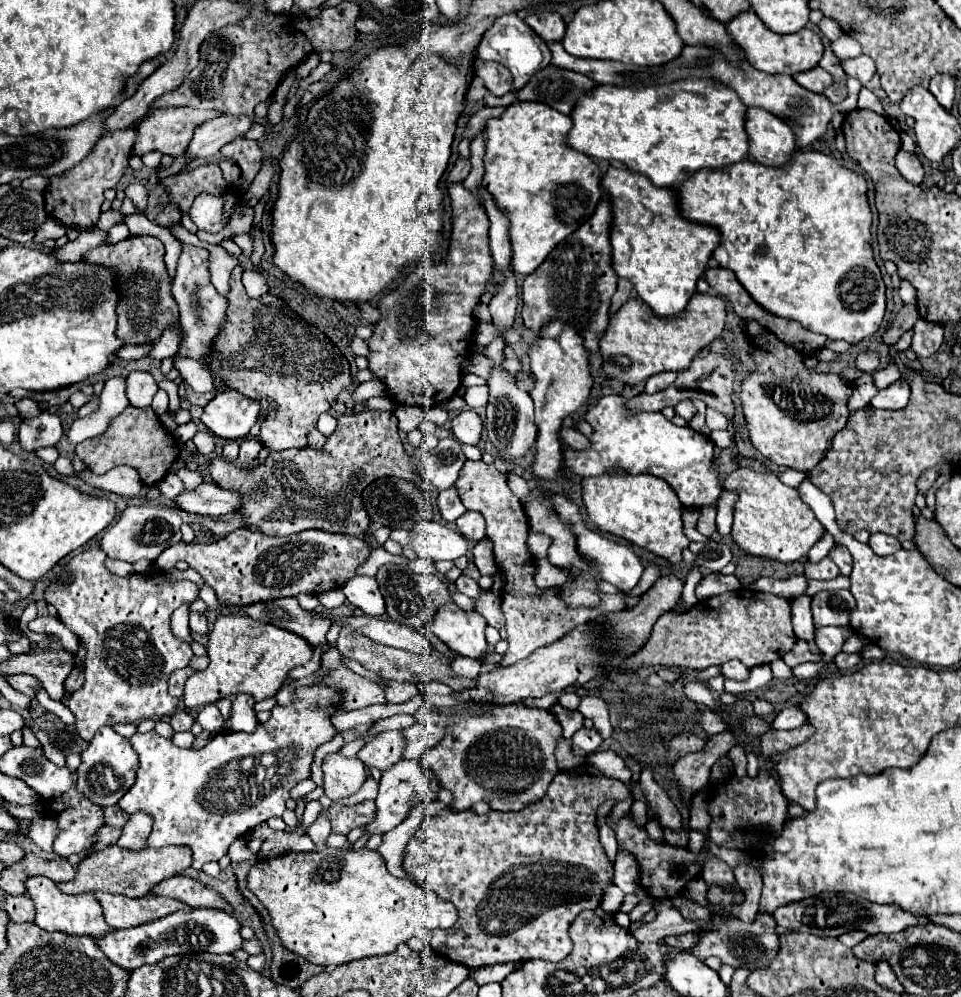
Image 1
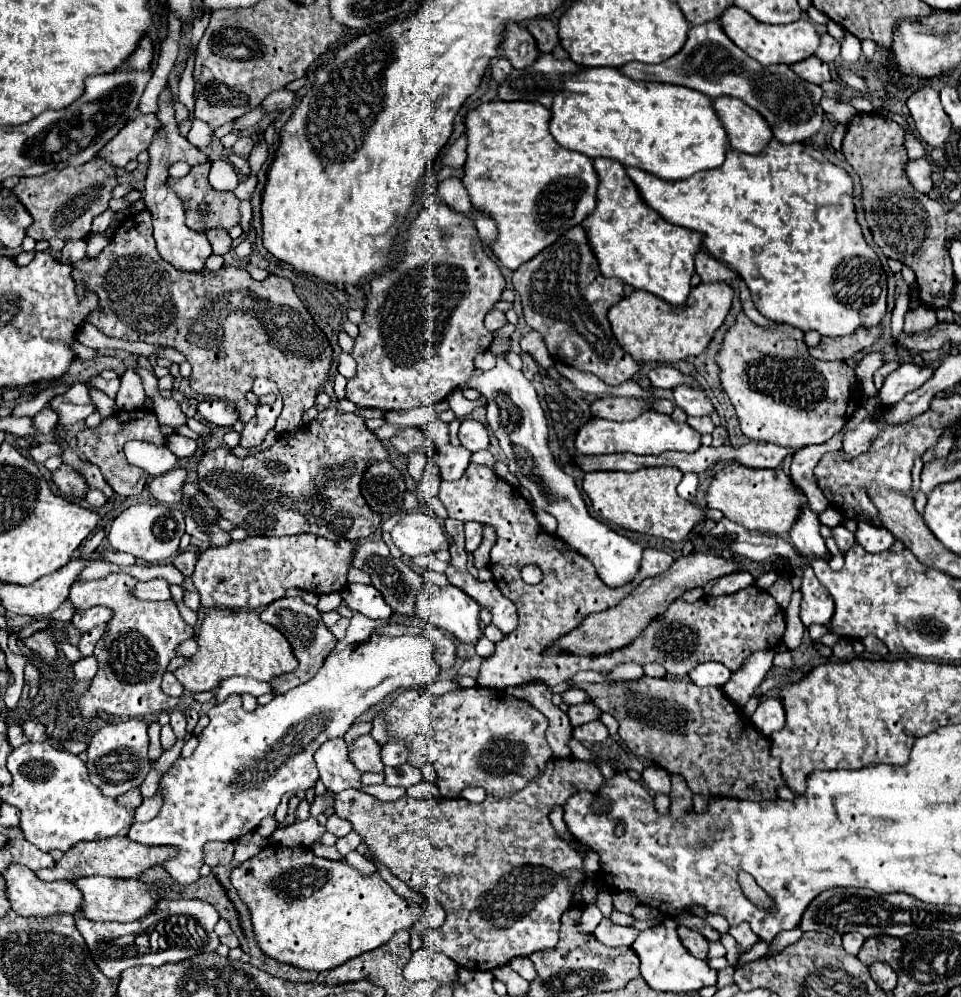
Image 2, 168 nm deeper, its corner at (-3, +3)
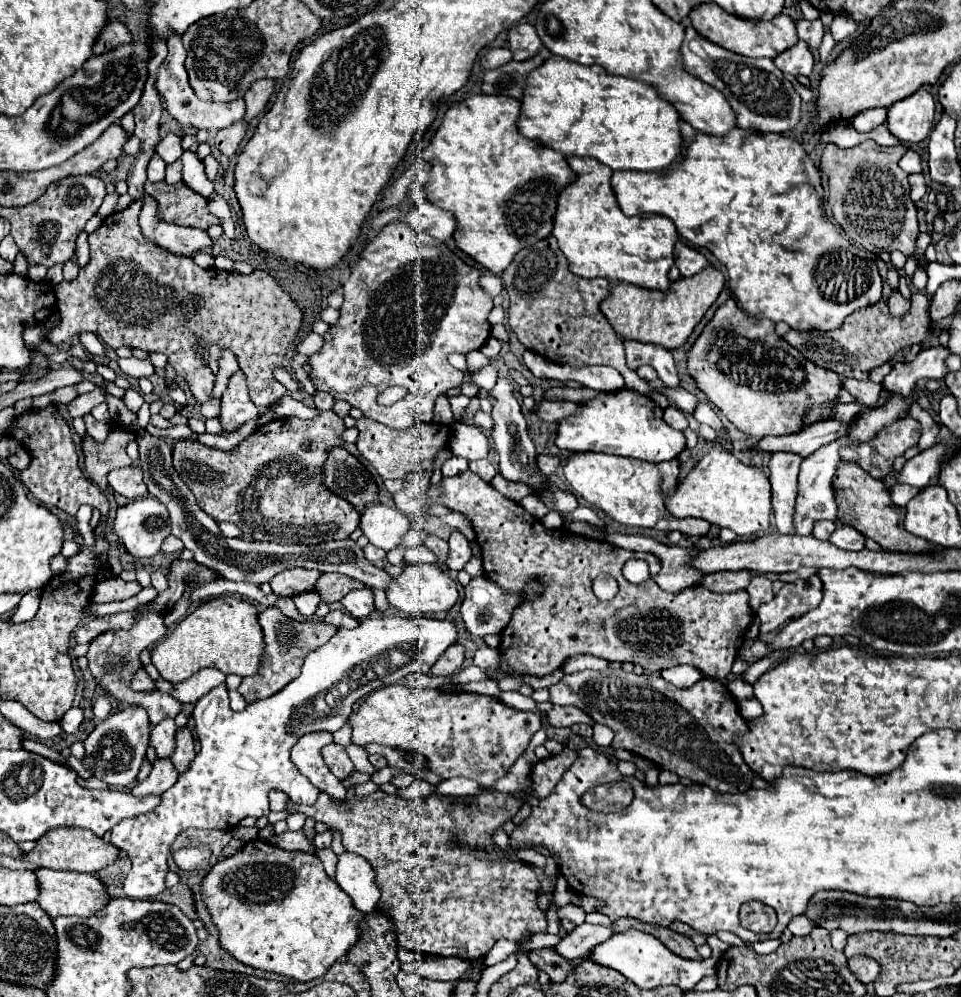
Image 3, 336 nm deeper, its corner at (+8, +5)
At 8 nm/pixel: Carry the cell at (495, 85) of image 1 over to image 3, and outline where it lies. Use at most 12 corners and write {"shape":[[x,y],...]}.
{"shape":[[491,49],[481,57],[483,69],[497,69],[513,59],[511,51]]}

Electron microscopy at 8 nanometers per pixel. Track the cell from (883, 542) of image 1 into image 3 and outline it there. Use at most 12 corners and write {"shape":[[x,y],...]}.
{"shape":[[837,525],[829,541],[847,551],[865,549],[865,537],[851,525]]}

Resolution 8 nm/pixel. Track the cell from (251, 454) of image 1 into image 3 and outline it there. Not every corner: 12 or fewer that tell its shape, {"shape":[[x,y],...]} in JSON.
{"shape":[[241,371],[221,397],[223,431],[259,421]]}

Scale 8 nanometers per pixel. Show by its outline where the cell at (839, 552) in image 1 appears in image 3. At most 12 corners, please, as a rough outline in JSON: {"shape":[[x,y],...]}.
{"shape":[[817,521],[813,535],[827,541],[837,525],[833,521]]}

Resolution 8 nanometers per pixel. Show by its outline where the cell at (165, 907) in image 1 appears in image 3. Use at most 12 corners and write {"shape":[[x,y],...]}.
{"shape":[[35,871],[55,919],[91,917],[111,895],[97,875]]}

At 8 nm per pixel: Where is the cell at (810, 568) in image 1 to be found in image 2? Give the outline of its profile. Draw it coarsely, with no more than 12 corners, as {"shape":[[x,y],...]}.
{"shape":[[802,503],[790,541],[800,555],[828,553],[818,515]]}

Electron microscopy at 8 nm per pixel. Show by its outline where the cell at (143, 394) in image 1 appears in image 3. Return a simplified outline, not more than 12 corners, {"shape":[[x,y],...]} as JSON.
{"shape":[[99,387],[77,395],[67,405],[71,417],[83,417],[93,407],[107,401]]}

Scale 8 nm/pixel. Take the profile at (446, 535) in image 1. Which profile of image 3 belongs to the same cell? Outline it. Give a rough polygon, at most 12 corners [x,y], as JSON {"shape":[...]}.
{"shape":[[371,503],[359,527],[369,543],[389,551],[413,523],[395,507]]}

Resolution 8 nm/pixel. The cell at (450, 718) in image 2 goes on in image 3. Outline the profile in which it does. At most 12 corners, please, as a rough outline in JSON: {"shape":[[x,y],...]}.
{"shape":[[389,685],[353,743],[443,779],[503,779],[541,727],[497,697]]}

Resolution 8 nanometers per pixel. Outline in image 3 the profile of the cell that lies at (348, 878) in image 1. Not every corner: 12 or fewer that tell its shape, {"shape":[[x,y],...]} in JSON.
{"shape":[[255,839],[203,879],[237,961],[297,981],[365,913],[317,855]]}

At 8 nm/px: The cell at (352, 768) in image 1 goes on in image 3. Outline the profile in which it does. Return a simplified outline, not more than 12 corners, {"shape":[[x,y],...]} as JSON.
{"shape":[[333,733],[301,737],[291,761],[323,793],[343,799],[347,789],[323,761]]}

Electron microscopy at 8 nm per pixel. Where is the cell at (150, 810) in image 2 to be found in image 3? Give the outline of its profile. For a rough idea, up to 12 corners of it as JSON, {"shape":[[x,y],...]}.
{"shape":[[171,759],[155,761],[149,777],[131,795],[163,795],[175,781]]}

